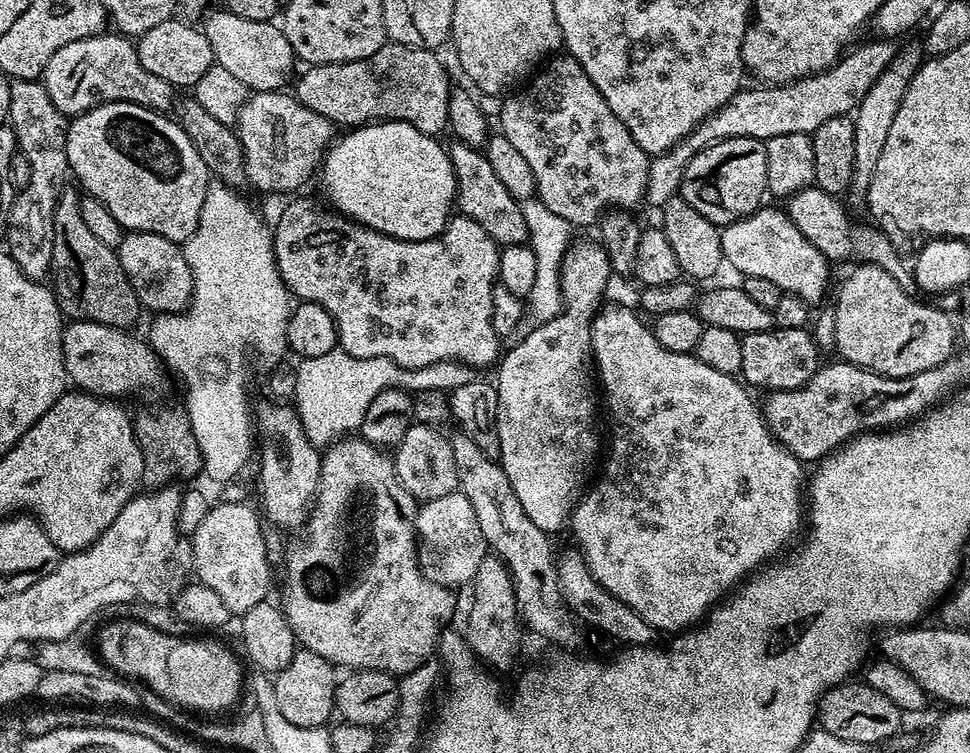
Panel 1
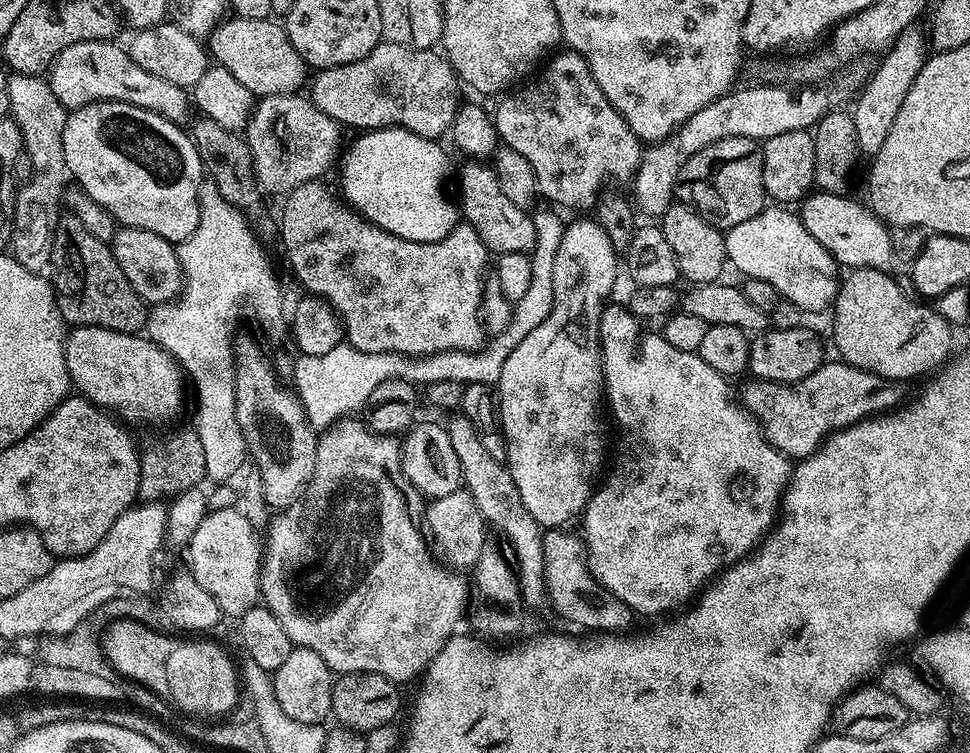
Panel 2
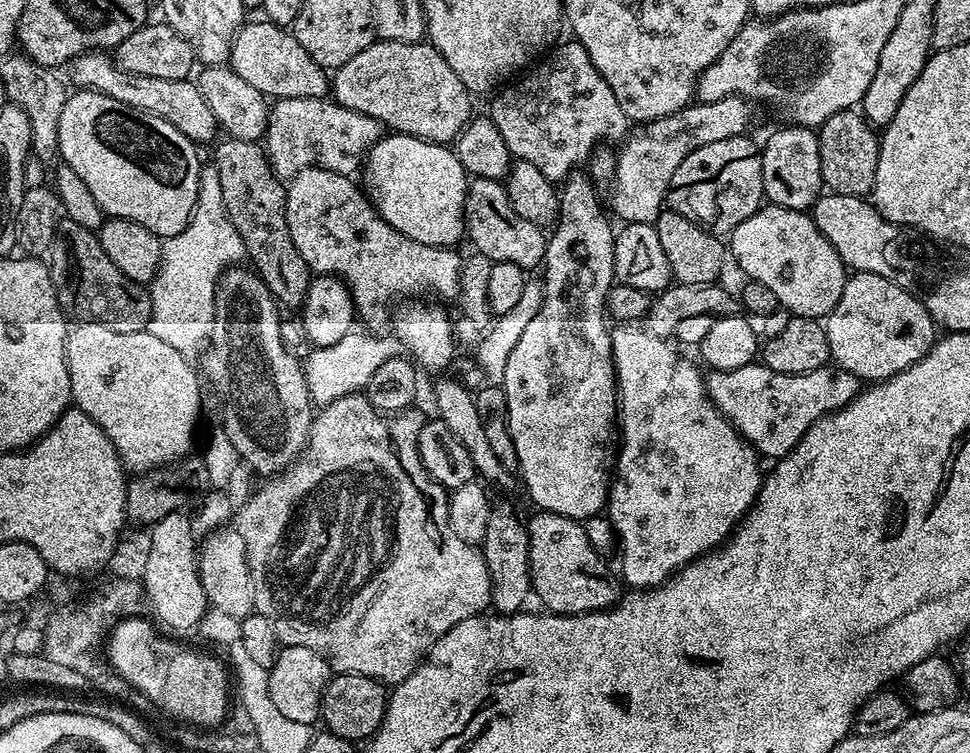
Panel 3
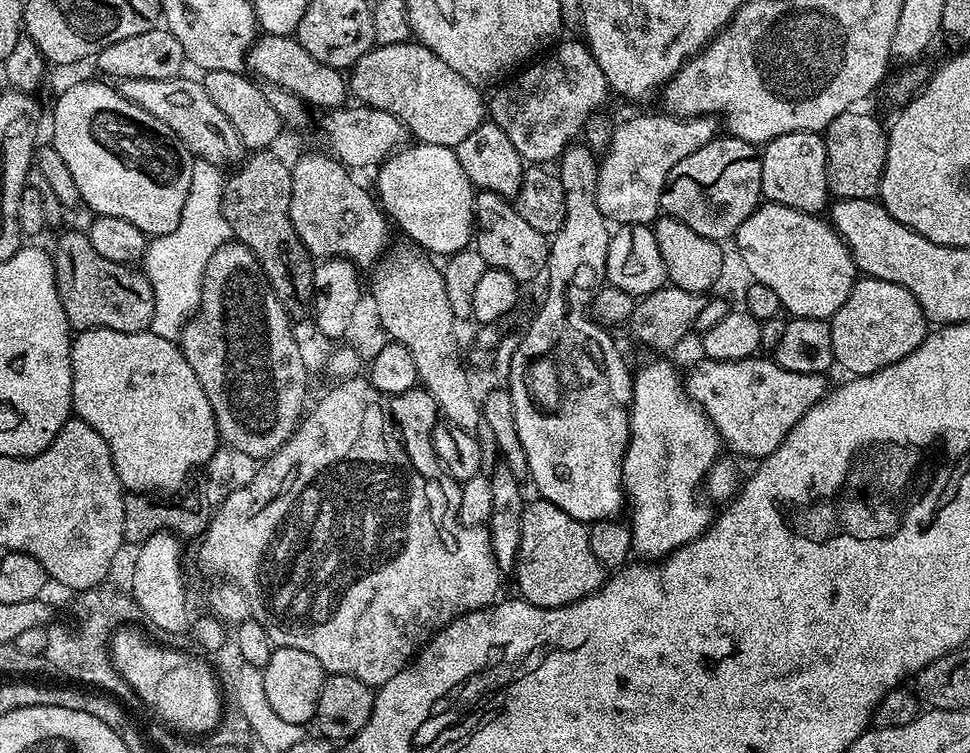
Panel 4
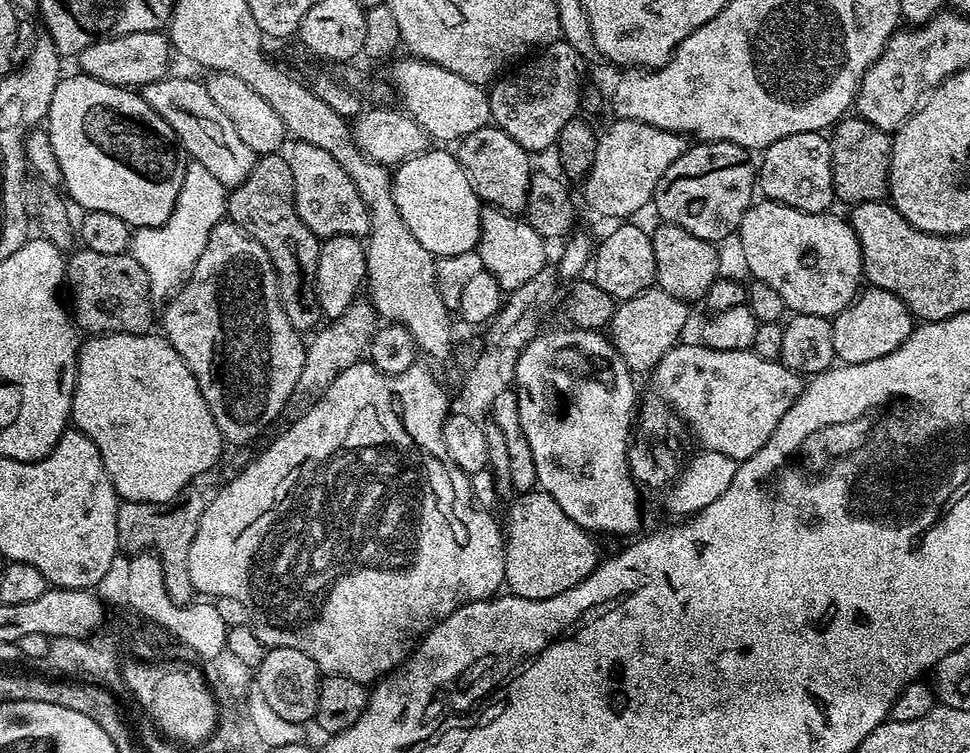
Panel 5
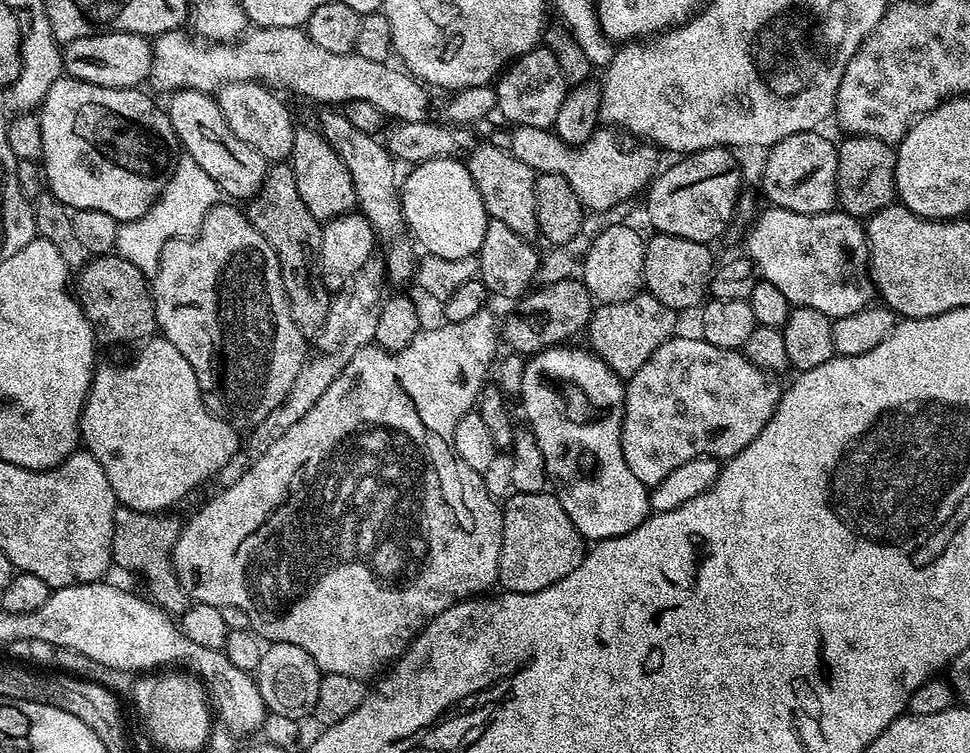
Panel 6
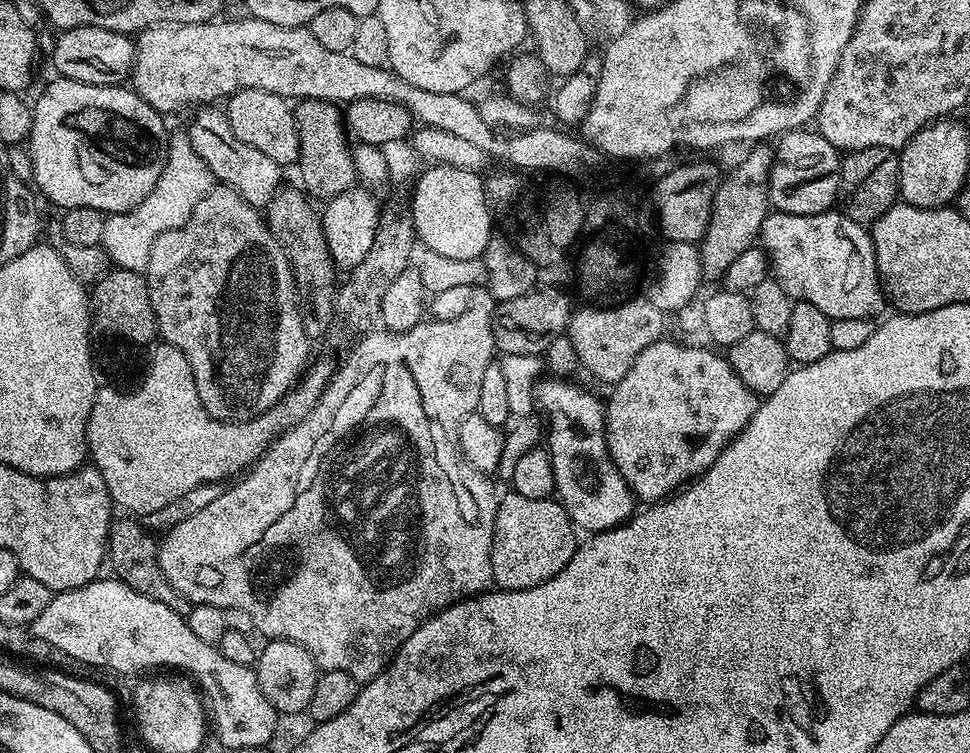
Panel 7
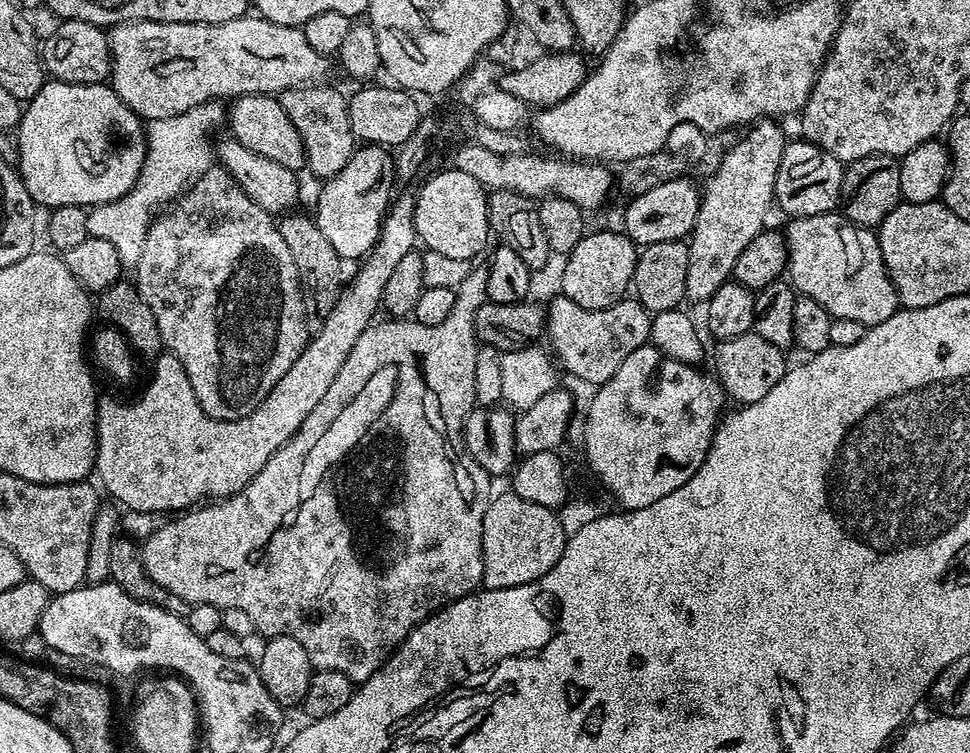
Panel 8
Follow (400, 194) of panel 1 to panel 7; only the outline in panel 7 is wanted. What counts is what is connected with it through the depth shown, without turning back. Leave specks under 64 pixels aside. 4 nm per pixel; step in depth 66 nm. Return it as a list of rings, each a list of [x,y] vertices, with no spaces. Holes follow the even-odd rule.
[[[437,164],[416,177],[411,210],[419,243],[450,258],[481,258],[494,235],[494,213],[488,207],[484,180],[470,170]]]

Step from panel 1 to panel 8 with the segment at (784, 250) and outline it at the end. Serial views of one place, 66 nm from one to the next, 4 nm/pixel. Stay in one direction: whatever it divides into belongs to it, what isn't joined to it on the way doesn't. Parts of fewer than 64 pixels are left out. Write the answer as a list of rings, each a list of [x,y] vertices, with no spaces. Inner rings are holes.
[[[839,211],[827,212],[821,216],[802,216],[791,221],[786,231],[788,242],[787,279],[801,296],[814,298],[834,318],[851,318],[865,326],[886,322],[901,307],[896,296],[896,287],[888,277],[882,262],[882,250],[877,233],[870,228],[851,224]]]

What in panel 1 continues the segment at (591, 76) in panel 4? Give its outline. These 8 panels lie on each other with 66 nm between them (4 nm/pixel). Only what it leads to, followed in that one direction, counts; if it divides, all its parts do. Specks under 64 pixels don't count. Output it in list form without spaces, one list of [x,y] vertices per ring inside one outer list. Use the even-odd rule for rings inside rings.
[[[567,54],[561,56],[561,60],[553,59],[543,71],[533,75],[530,83],[527,86],[524,86],[529,86],[529,88],[521,87],[519,89],[521,92],[518,93],[517,96],[509,95],[507,97],[509,100],[505,99],[503,103],[501,103],[500,111],[498,113],[498,121],[500,120],[499,131],[506,138],[510,138],[510,142],[522,153],[522,158],[526,158],[526,162],[530,162],[530,170],[534,170],[536,196],[543,204],[550,206],[550,210],[554,210],[554,214],[562,214],[562,218],[572,221],[573,225],[580,226],[580,224],[592,223],[592,225],[595,225],[609,209],[632,210],[639,200],[643,201],[645,199],[646,189],[648,187],[648,166],[650,163],[650,156],[649,153],[642,150],[642,146],[638,146],[638,142],[634,142],[630,130],[626,130],[626,126],[620,121],[618,114],[614,114],[614,110],[610,110],[610,106],[606,106],[602,94],[598,94],[594,82],[590,82],[586,70],[582,70],[580,63],[573,60],[572,57]]]

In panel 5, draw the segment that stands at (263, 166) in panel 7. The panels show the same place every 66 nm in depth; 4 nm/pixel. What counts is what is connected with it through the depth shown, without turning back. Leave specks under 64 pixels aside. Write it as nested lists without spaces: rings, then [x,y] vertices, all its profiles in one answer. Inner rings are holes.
[[[169,75],[156,84],[147,84],[142,90],[144,101],[160,115],[174,130],[184,147],[185,153],[195,163],[206,166],[218,182],[229,190],[237,188],[254,170],[258,154],[234,134],[234,126],[222,109],[210,98],[207,83],[196,80],[187,80],[184,76]]]

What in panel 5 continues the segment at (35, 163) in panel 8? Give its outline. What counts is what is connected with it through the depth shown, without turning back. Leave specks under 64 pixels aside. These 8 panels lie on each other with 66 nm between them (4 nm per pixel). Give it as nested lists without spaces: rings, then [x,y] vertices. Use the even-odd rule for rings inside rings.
[[[83,74],[75,75],[65,75],[60,79],[58,86],[54,90],[54,98],[50,102],[50,110],[46,117],[46,127],[50,134],[50,146],[54,146],[54,155],[58,158],[58,166],[62,170],[62,178],[64,179],[62,188],[66,193],[67,199],[73,205],[76,203],[78,207],[84,208],[83,211],[85,213],[105,212],[106,214],[118,214],[118,218],[125,220],[133,229],[161,228],[168,221],[170,214],[174,210],[178,194],[182,190],[182,178],[186,174],[190,163],[179,138],[176,137],[170,125],[144,101],[143,95],[139,91],[131,88],[119,88],[113,84],[95,80]]]

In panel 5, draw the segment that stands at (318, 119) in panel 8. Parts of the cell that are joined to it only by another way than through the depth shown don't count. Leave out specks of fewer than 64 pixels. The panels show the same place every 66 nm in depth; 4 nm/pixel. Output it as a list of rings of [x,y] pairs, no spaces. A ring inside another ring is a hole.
[[[299,142],[291,146],[292,152],[289,151],[287,157],[290,162],[290,174],[294,174],[294,199],[298,218],[302,218],[302,222],[310,226],[312,233],[321,238],[367,237],[370,218],[350,174],[346,174],[346,170],[342,170],[342,166],[338,166],[338,162],[334,162],[334,158],[330,158],[330,154],[322,150],[322,146],[310,146]]]

